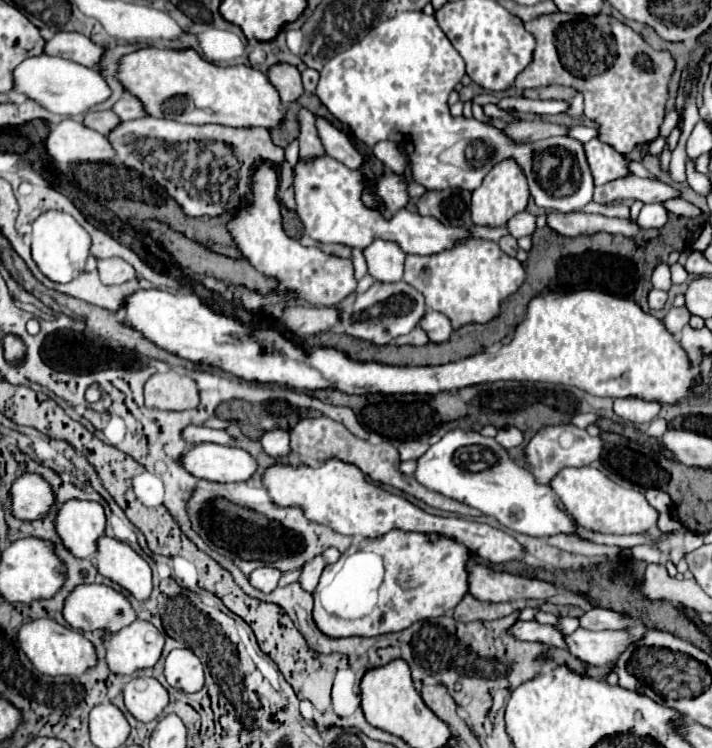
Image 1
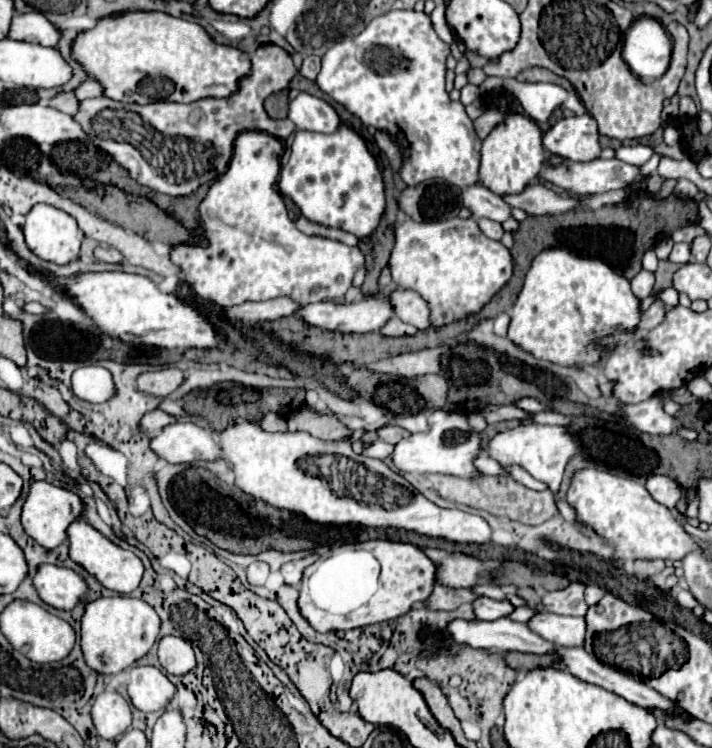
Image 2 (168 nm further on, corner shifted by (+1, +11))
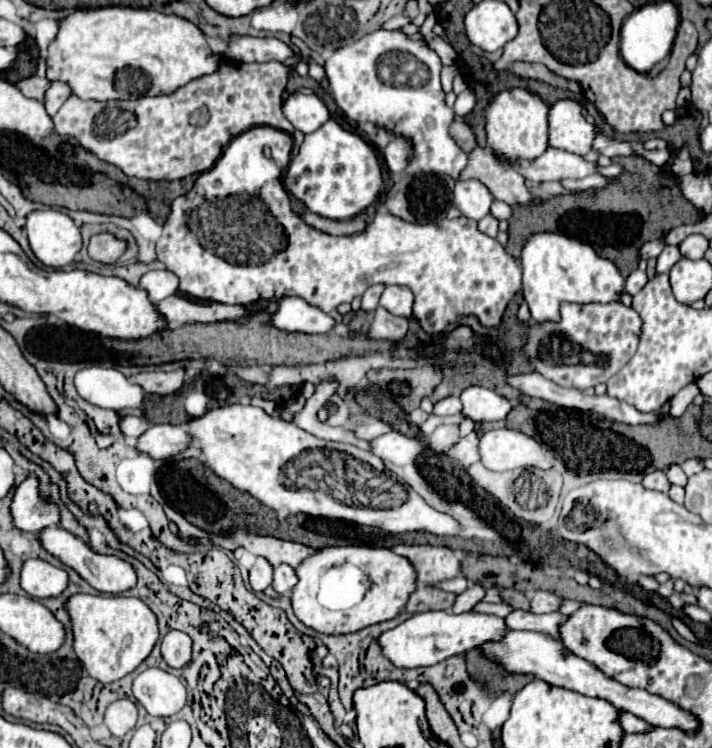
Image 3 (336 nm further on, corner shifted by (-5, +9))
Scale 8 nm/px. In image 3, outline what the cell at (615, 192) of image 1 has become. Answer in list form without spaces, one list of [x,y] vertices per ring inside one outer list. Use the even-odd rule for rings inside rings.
[[[548,148],[538,158],[526,162],[516,160],[510,164],[518,174],[522,174],[528,182],[540,184],[546,180],[562,180],[562,178],[584,178],[588,174],[596,174],[598,166],[596,162],[586,162],[576,154]]]

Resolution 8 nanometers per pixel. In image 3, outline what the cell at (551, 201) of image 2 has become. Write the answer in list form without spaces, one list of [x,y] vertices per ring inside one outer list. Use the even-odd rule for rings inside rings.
[[[478,146],[468,152],[468,164],[466,164],[466,170],[462,170],[460,178],[480,180],[496,200],[502,200],[510,206],[542,200],[526,188],[524,178],[516,170],[502,166],[488,148]]]

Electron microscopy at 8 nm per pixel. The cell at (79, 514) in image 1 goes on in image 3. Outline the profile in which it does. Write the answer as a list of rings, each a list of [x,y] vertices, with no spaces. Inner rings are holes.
[[[28,476],[20,486],[16,486],[10,514],[18,530],[32,534],[40,532],[46,526],[58,526],[60,522],[58,508],[44,502],[44,498],[38,494],[38,480],[34,476]]]

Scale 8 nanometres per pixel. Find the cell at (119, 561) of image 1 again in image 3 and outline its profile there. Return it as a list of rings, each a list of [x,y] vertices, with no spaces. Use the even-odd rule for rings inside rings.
[[[48,526],[46,530],[40,530],[38,532],[38,542],[48,554],[58,558],[64,566],[76,570],[98,592],[118,594],[118,592],[124,592],[124,590],[130,590],[130,588],[136,586],[136,572],[128,562],[124,562],[124,560],[120,560],[116,556],[106,556],[106,554],[92,552],[80,538],[72,536],[70,532],[62,530],[58,526]]]

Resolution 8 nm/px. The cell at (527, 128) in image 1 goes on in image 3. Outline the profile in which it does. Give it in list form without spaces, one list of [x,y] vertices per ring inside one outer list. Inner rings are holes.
[[[454,118],[454,122],[450,124],[450,138],[454,138],[458,142],[458,146],[462,146],[464,150],[476,148],[474,134],[472,134],[470,126],[466,122],[462,122],[460,118]]]

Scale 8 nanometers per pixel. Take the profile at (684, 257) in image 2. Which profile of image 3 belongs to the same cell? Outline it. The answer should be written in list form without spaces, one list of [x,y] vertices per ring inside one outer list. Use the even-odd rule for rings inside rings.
[[[664,246],[662,254],[656,260],[656,272],[668,272],[680,260],[680,252],[676,246]]]

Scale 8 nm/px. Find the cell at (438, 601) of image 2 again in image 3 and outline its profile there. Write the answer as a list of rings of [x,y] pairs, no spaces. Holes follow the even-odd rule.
[[[418,586],[414,594],[410,594],[404,610],[410,614],[426,612],[426,610],[450,610],[452,602],[454,602],[454,594],[430,586]]]

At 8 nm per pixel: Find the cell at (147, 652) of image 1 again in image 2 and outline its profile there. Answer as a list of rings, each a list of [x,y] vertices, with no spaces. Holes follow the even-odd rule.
[[[100,598],[86,606],[82,616],[82,652],[86,664],[102,674],[118,674],[140,660],[156,642],[160,632],[160,618],[150,604],[138,598]]]

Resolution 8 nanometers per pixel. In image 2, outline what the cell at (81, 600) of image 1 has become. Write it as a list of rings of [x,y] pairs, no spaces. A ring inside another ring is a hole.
[[[52,564],[38,568],[34,586],[40,598],[58,610],[72,610],[88,592],[88,584],[78,572]]]

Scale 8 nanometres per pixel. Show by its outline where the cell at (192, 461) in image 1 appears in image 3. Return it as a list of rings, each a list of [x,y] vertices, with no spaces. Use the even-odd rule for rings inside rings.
[[[152,424],[138,440],[136,450],[148,454],[156,460],[166,460],[190,444],[190,434],[186,424]]]

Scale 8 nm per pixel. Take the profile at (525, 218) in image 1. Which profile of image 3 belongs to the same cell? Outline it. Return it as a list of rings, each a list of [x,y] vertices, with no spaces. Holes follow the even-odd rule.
[[[458,180],[452,192],[454,208],[472,220],[480,220],[490,214],[492,194],[478,180]]]

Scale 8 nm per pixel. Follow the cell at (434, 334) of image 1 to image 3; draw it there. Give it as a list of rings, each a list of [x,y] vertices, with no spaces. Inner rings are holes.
[[[386,286],[380,296],[380,306],[404,318],[412,318],[412,292],[406,286]]]

